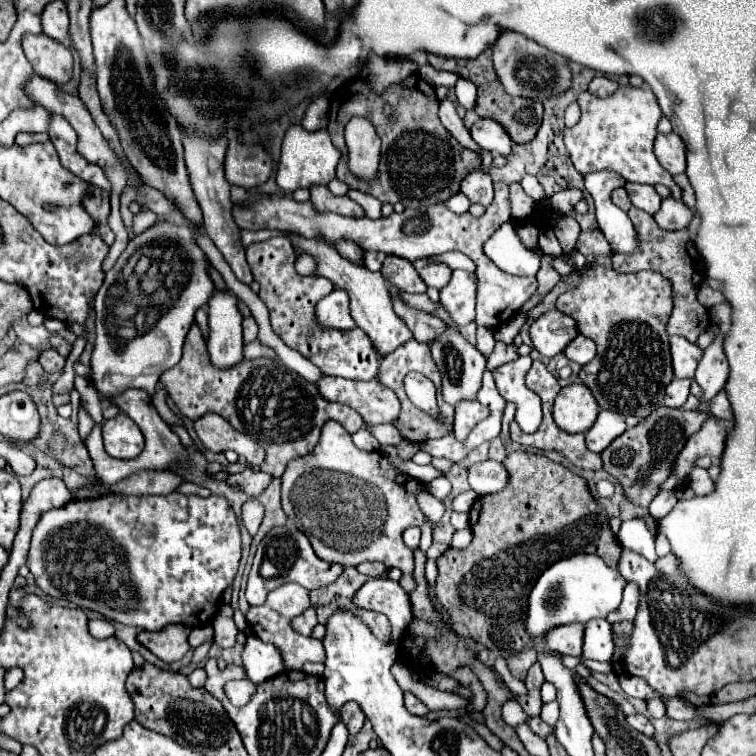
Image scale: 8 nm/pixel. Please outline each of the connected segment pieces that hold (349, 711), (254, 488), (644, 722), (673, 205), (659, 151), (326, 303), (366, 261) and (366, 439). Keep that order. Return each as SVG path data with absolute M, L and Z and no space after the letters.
M346 702L346 704L342 706L342 714L340 714L340 716L342 716L342 720L344 720L350 736L356 734L356 732L362 728L364 720L366 720L362 708L360 708L356 702Z
M248 468L248 470L242 470L238 474L230 474L226 482L228 482L228 486L240 488L248 496L258 498L262 494L262 490L270 484L270 480L272 480L272 476L266 476L262 470Z
M642 714L626 716L626 722L628 722L634 730L638 730L638 732L642 732L642 734L646 734L646 736L652 736L652 734L654 734L654 726L652 726L650 720L648 720L646 716L642 716Z
M672 196L664 198L660 210L654 214L654 220L664 230L682 230L690 224L692 218L694 212L682 200L674 200Z
M658 134L654 140L654 154L660 162L660 166L674 174L682 174L686 170L686 150L684 142L674 134Z
M334 288L328 296L324 296L318 302L316 316L322 326L354 328L354 320L350 316L350 306L348 306L348 292L342 288Z
M362 252L362 266L366 266L372 272L380 271L386 254L382 252Z
M364 426L352 435L352 440L358 448L367 451L378 450L380 447L380 443Z

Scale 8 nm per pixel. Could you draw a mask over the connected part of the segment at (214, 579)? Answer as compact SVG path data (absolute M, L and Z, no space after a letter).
M104 494L94 500L70 500L62 508L46 510L32 532L28 568L44 594L94 610L108 620L154 632L168 624L194 628L210 624L224 590L238 572L240 548L238 518L222 496Z

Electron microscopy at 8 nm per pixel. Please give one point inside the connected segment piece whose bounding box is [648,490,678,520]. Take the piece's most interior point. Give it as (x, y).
(665, 500)

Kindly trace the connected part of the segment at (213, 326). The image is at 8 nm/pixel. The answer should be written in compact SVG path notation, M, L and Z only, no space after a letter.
M230 290L214 292L208 300L208 352L218 368L232 368L242 356L242 314Z

